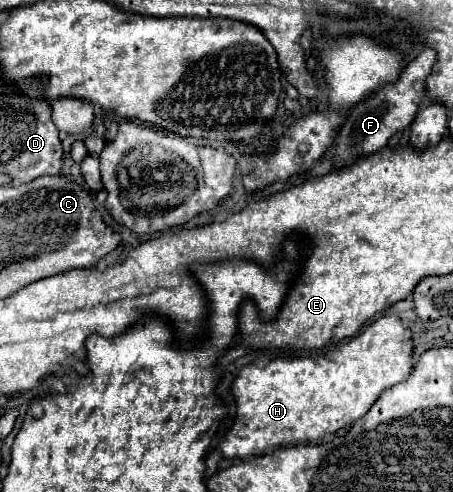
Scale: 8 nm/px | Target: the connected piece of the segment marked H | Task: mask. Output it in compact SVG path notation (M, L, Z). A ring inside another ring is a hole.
M385 315L385 317L377 319L377 321L373 321L369 327L365 327L365 329L363 329L357 337L353 337L353 339L345 341L345 343L343 343L343 347L331 349L327 355L279 357L279 359L271 361L267 367L245 367L245 369L239 373L239 377L235 379L235 383L233 383L233 395L235 395L235 399L237 399L237 419L235 419L233 427L227 431L225 439L219 443L221 453L223 453L225 457L229 457L229 459L233 459L233 457L239 457L239 459L245 459L245 457L257 457L257 455L271 453L271 451L275 451L275 449L279 449L279 447L293 445L293 443L319 443L319 441L323 439L323 435L325 435L325 433L335 433L335 431L337 431L337 429L341 429L341 427L353 425L357 419L361 419L361 417L369 411L369 407L377 401L377 397L379 397L385 389L389 389L389 387L393 387L393 385L403 383L403 381L407 381L407 379L409 379L409 375L411 375L411 371L413 371L413 363L411 363L413 351L415 351L415 347L413 347L411 329L409 329L409 327L405 327L405 325L401 323L401 319L399 319L399 317L395 317L395 315Z

